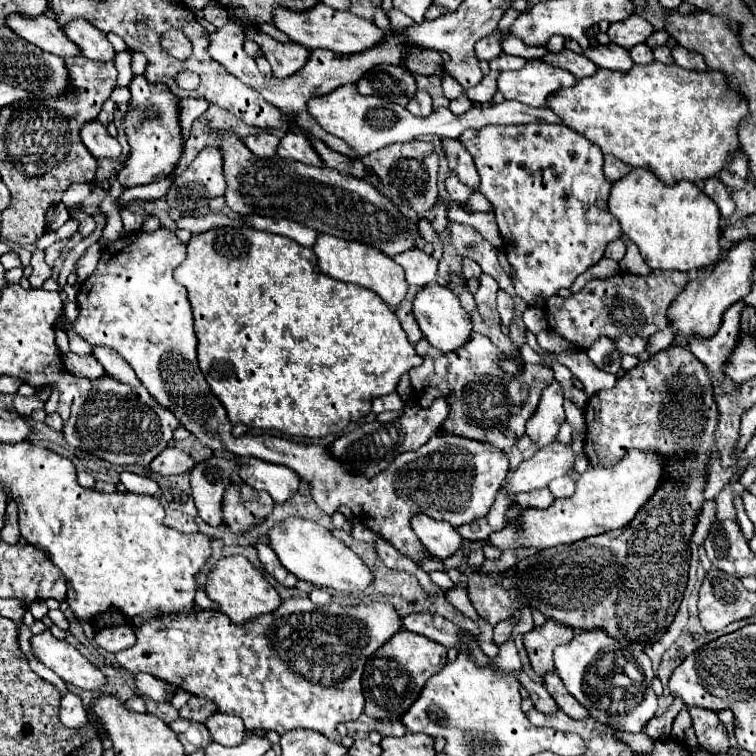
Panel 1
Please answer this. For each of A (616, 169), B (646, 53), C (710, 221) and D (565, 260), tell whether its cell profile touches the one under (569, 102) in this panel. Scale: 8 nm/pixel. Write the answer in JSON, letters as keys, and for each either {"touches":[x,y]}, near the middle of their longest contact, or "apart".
{"A":{"touches":[619,159]},"B":{"touches":[643,64]},"C":{"touches":[662,180]},"D":{"touches":[584,137]}}

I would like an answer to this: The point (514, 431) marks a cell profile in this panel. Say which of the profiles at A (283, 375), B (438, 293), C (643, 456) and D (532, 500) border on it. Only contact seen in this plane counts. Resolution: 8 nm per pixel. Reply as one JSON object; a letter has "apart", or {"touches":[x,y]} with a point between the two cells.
{"A":{"touches":[420,357]},"B":{"touches":[447,351]},"C":"apart","D":"apart"}

